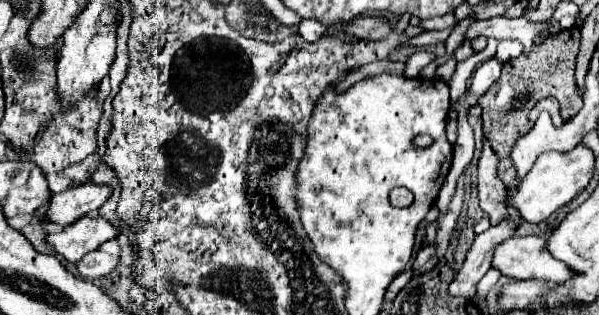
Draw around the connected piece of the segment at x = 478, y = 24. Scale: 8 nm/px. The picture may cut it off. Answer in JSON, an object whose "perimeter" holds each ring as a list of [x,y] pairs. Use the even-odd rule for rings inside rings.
{"perimeter":[[[523,17],[519,19],[485,19],[485,21],[473,21],[465,33],[463,41],[473,41],[477,37],[495,37],[495,39],[519,39],[523,43],[523,54],[528,54],[533,45],[535,35],[541,33],[545,23],[531,23]]]}

